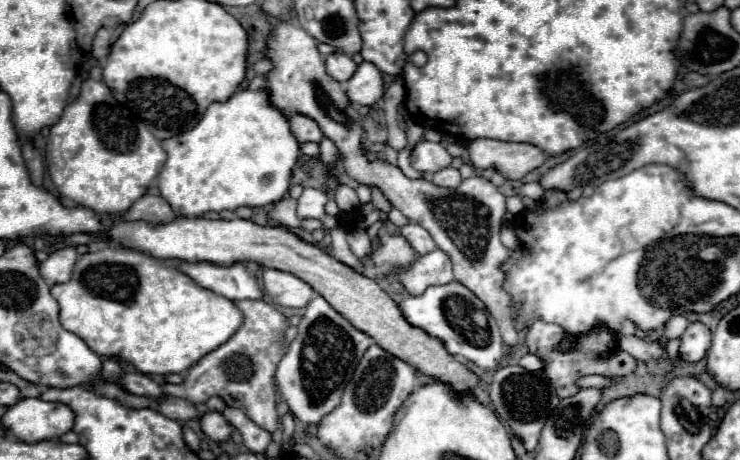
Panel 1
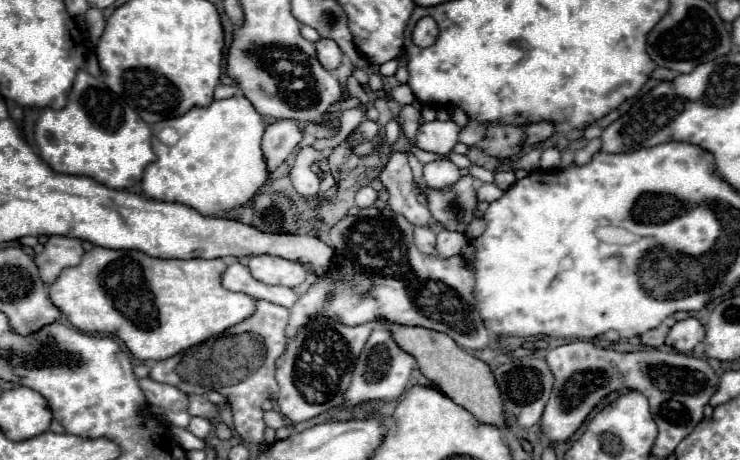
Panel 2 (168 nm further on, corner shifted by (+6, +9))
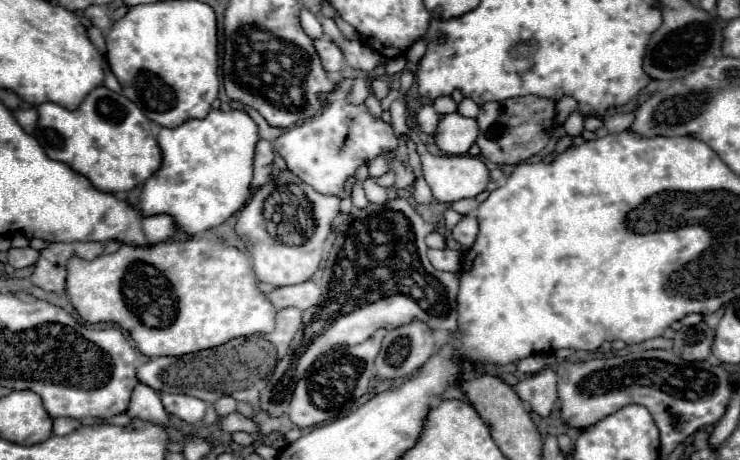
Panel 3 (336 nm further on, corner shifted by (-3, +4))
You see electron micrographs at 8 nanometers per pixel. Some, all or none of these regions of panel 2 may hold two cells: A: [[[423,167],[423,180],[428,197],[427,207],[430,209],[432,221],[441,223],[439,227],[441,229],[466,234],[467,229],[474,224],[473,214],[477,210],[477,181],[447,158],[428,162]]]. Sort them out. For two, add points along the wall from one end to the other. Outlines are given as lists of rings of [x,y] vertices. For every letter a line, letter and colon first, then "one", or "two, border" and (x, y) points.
A: two, border (464, 172), (448, 187), (443, 189), (426, 189)

